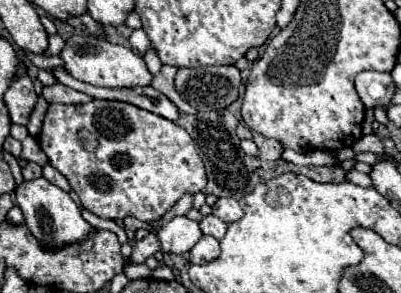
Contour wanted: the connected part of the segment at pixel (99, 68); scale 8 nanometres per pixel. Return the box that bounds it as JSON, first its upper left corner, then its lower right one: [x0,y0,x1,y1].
[60,35,152,87]

